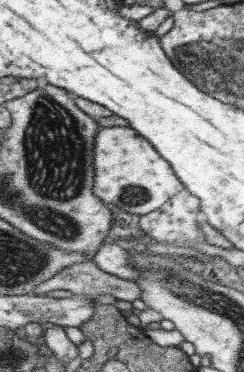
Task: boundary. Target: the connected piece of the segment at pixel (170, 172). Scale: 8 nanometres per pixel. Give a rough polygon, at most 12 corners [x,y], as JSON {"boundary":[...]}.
{"boundary":[[131,125],[102,129],[95,192],[145,216],[184,191]]}

